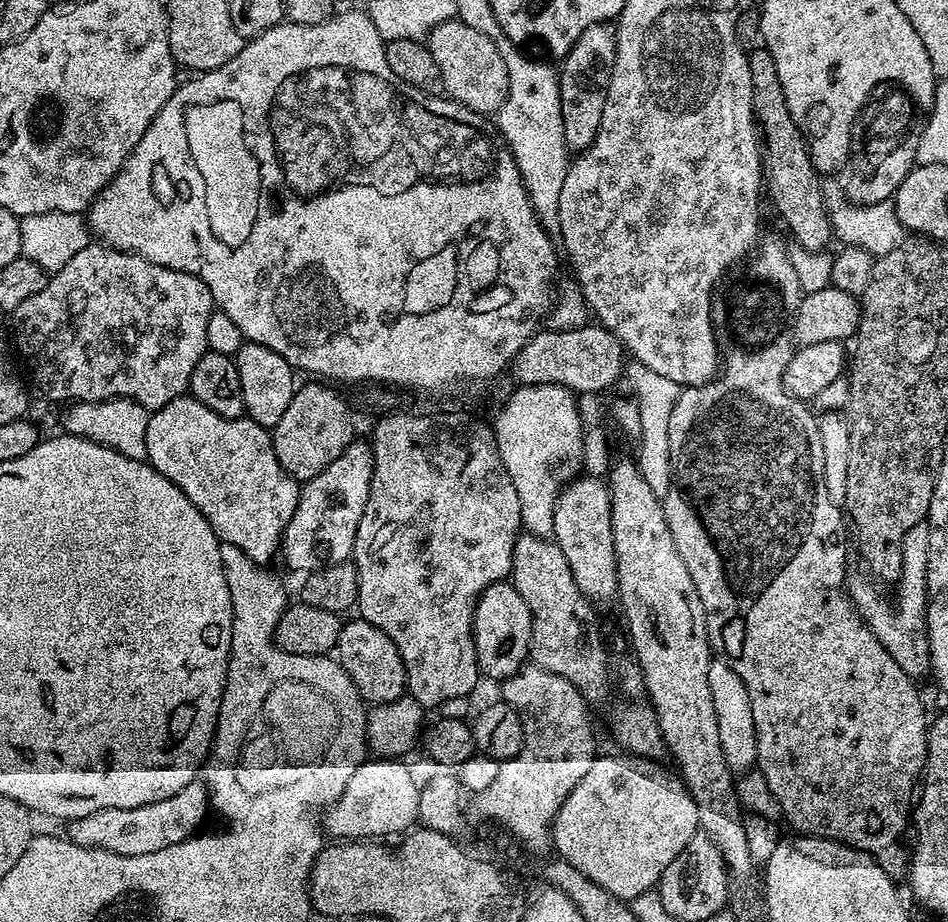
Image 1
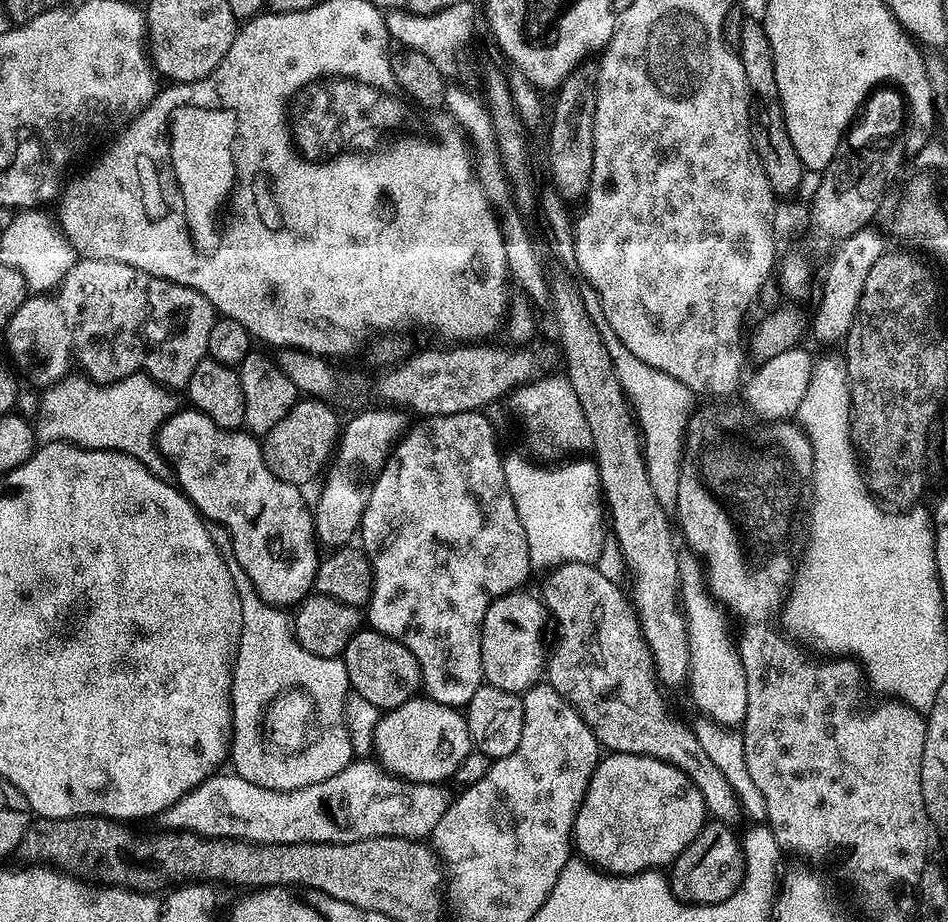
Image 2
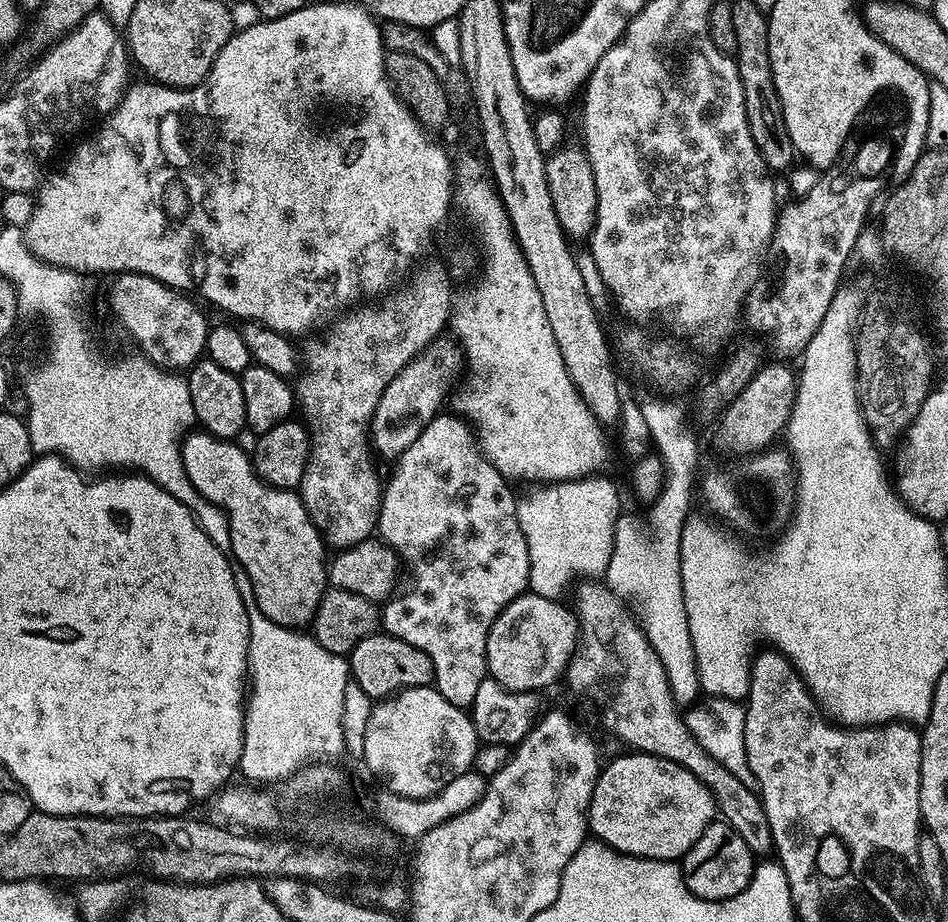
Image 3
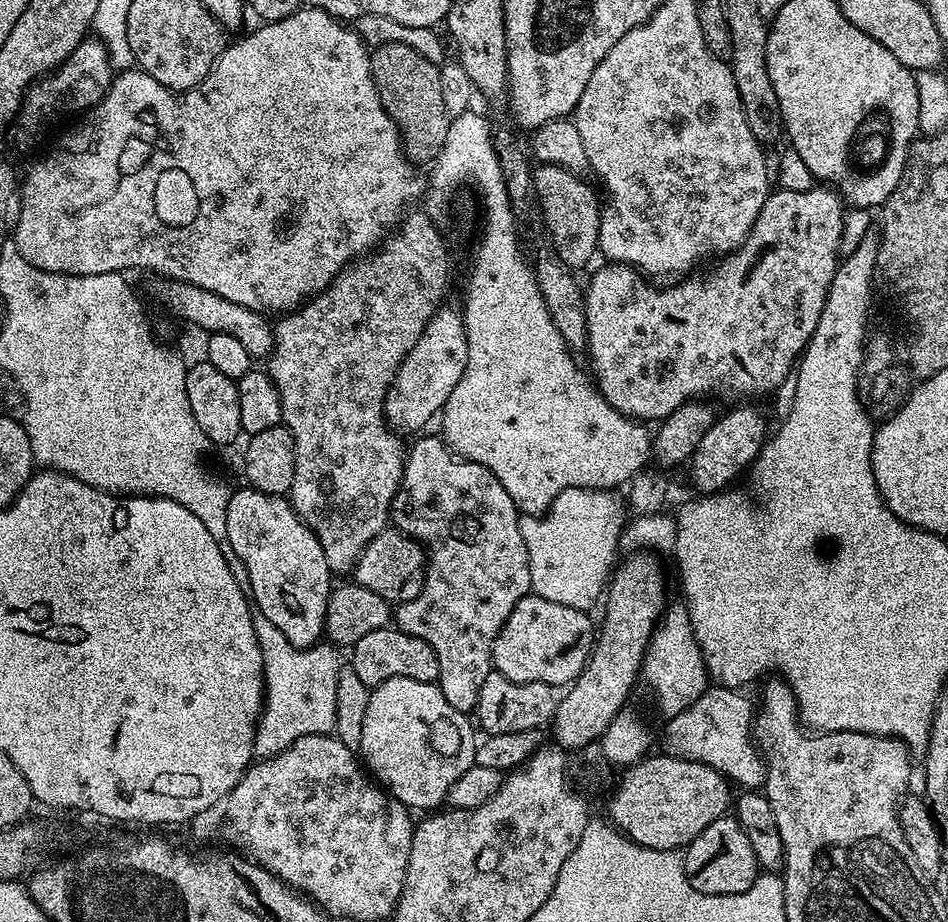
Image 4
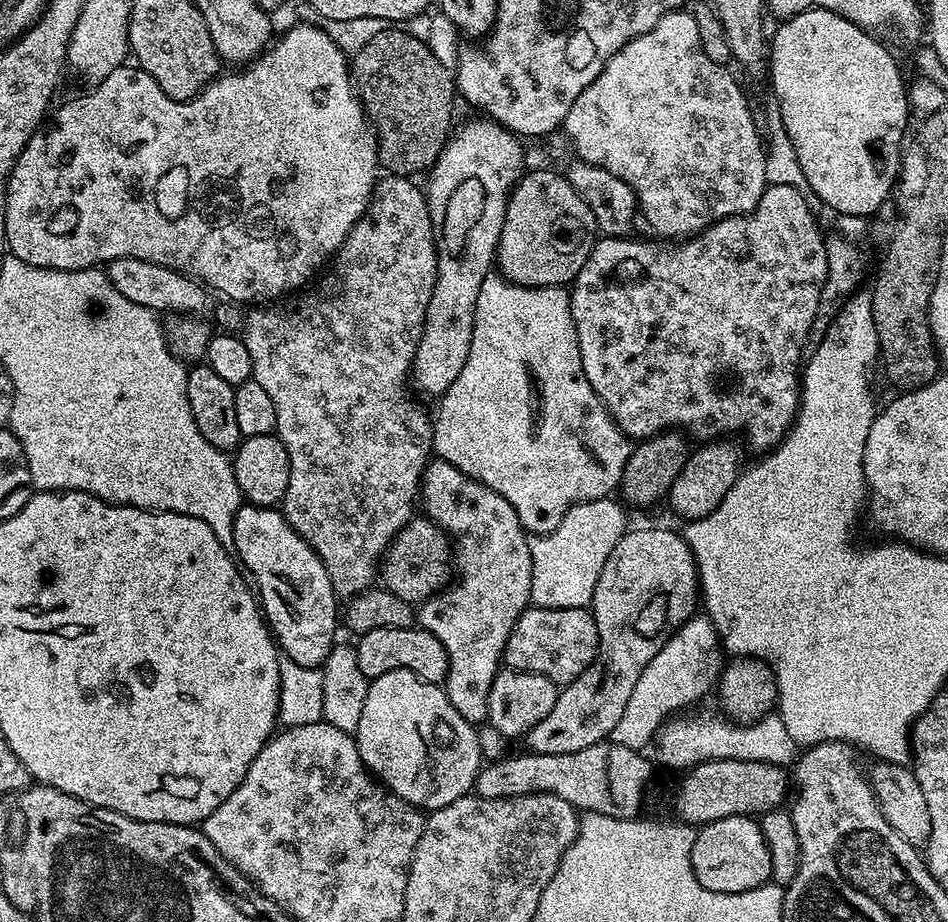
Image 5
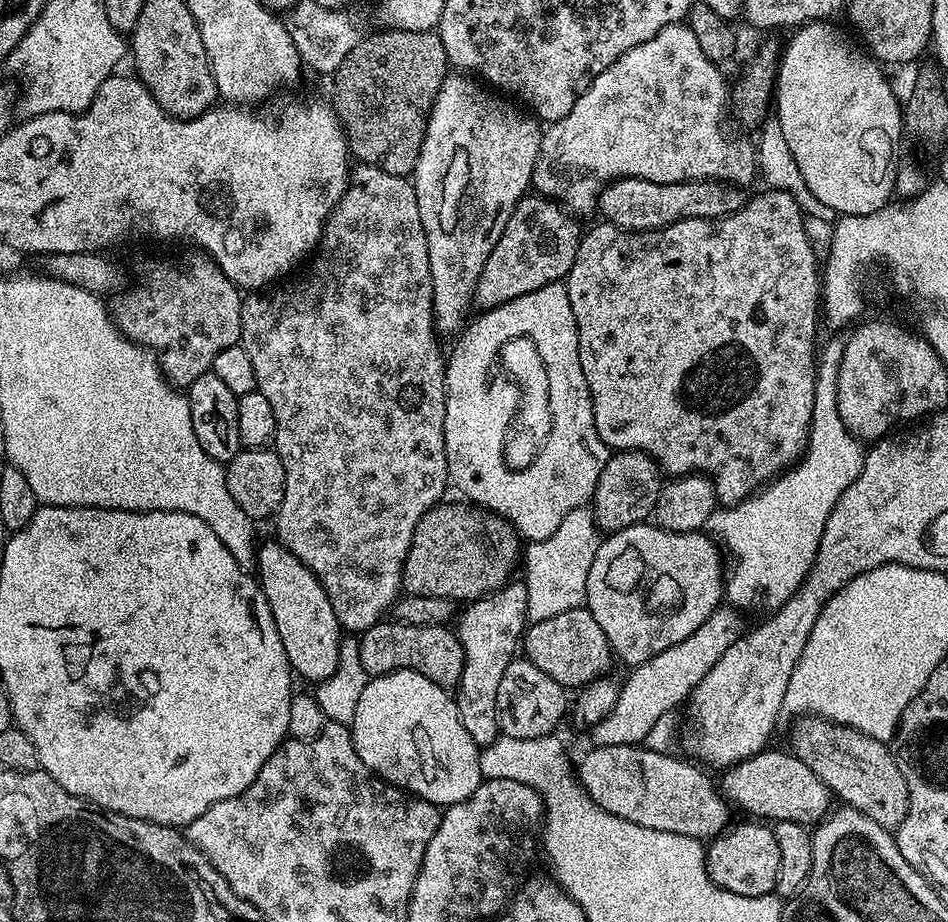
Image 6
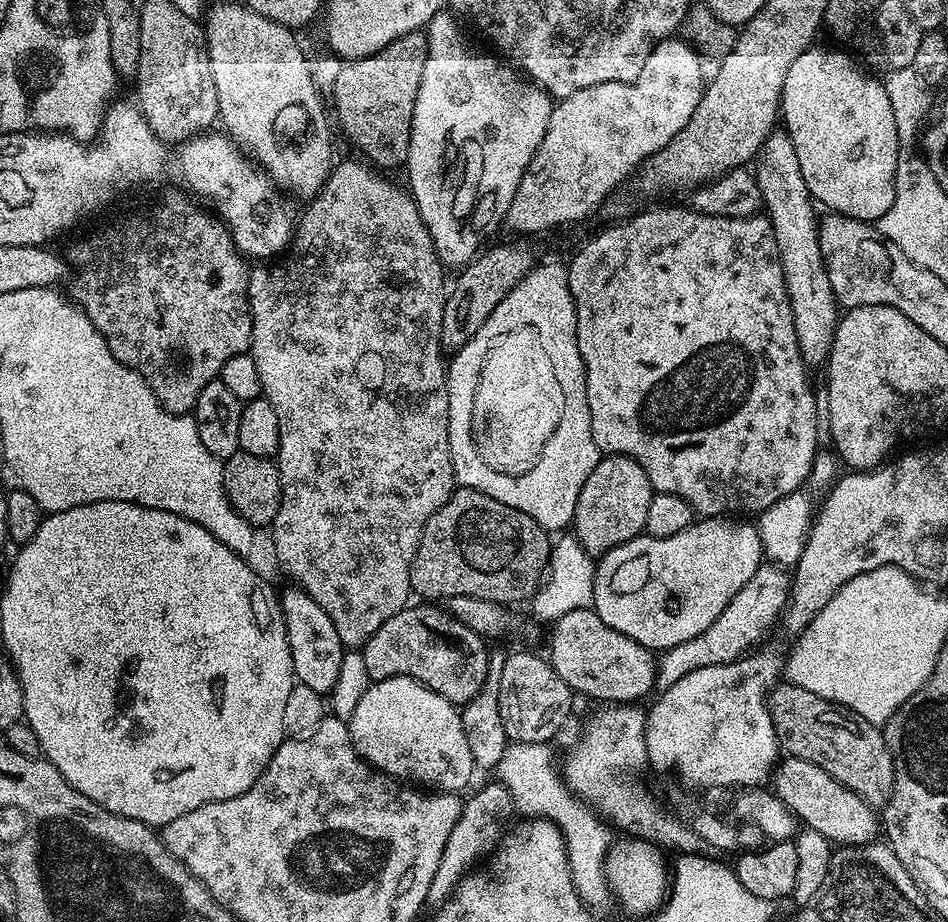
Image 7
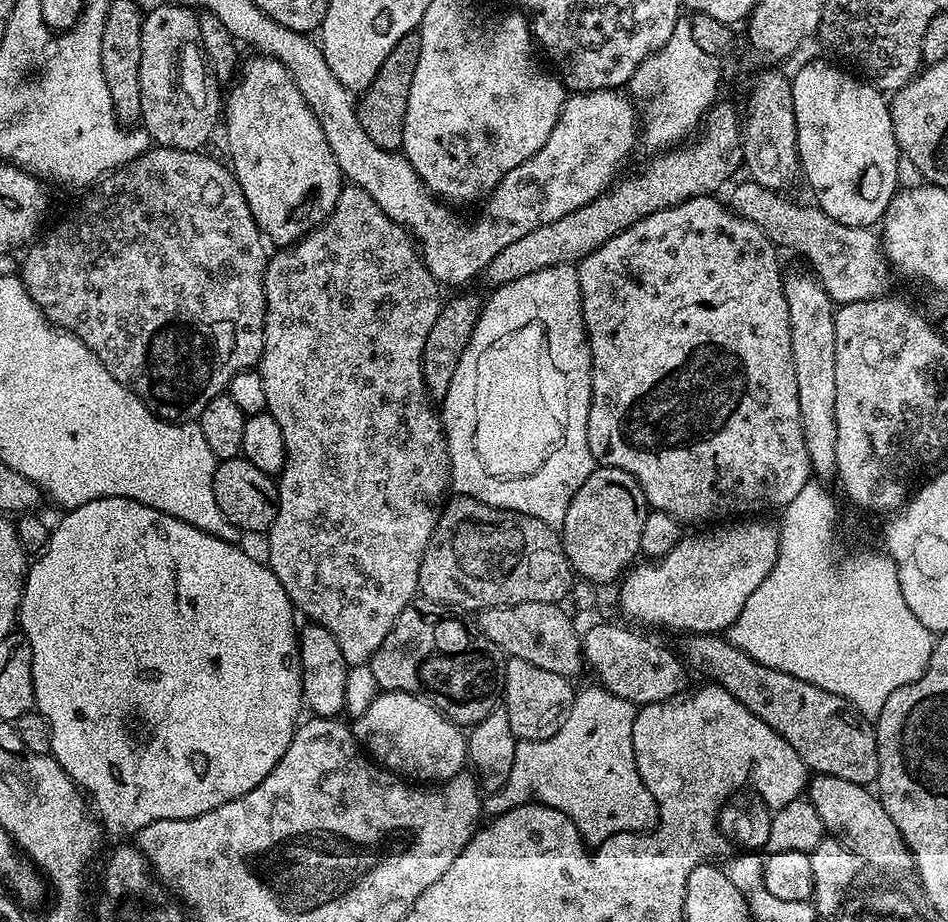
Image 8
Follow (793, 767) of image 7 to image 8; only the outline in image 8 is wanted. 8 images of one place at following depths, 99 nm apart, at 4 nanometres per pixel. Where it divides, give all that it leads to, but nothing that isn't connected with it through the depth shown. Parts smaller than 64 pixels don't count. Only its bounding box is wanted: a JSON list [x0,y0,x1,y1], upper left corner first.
[806,774,913,876]

